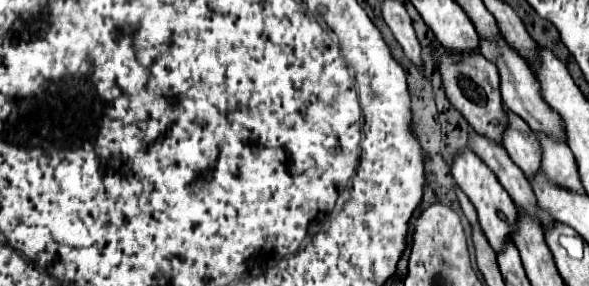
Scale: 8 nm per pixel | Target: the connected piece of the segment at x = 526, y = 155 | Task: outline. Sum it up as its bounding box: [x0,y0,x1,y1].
[503,109,541,177]

